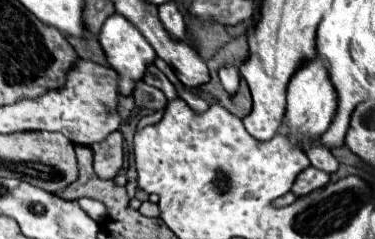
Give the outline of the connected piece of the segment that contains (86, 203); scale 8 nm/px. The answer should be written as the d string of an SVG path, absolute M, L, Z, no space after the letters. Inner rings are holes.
M79 198L77 202L79 202L79 206L96 222L101 223L105 219L107 210L105 205L101 204L101 202L91 200L91 198Z

